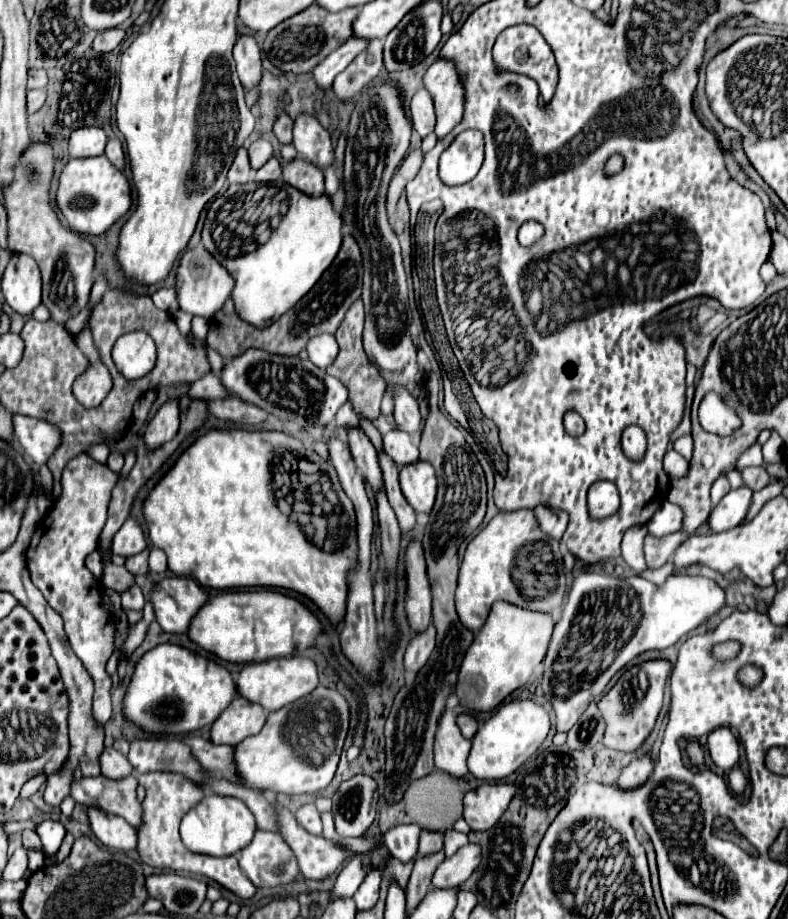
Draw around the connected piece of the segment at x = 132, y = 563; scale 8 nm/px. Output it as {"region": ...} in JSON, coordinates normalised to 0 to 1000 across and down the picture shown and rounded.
{"region":[[[181,598],[181,601],[171,603],[171,605],[164,605],[159,616],[161,616],[161,620],[164,620],[169,627],[174,627],[174,625],[187,625],[187,620],[189,620],[187,607],[189,607],[189,598]]]}

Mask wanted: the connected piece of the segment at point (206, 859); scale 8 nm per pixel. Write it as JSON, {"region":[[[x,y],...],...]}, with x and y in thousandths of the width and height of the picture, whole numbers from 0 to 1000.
{"region":[[[192,840],[174,844],[176,853],[184,855],[187,866],[181,871],[181,899],[175,904],[174,926],[179,936],[194,945],[204,947],[222,947],[222,949],[242,949],[263,953],[273,960],[278,960],[283,966],[298,971],[303,977],[319,977],[324,973],[324,964],[308,953],[301,934],[273,934],[273,931],[258,931],[240,927],[230,912],[227,912],[227,894],[230,890],[260,866],[260,862],[247,855],[242,849],[220,842],[220,840]]]}

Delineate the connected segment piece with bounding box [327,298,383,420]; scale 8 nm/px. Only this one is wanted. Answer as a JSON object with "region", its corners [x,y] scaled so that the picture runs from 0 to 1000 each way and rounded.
{"region":[[[458,324],[451,326],[451,331],[440,337],[438,348],[433,350],[430,359],[425,361],[425,370],[430,374],[430,385],[425,390],[423,396],[415,398],[415,407],[430,411],[440,424],[443,424],[443,437],[451,446],[453,453],[463,455],[463,457],[478,457],[484,446],[484,433],[486,433],[486,409],[481,407],[481,403],[476,400],[476,396],[471,396],[471,392],[466,390],[463,381],[461,381],[461,372],[458,372],[458,363],[461,363],[461,329]]]}

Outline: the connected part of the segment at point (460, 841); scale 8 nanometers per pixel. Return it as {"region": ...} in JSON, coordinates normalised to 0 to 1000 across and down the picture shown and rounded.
{"region":[[[567,903],[565,905],[565,921],[562,921],[562,925],[565,925],[565,931],[570,934],[570,931],[575,931],[585,921],[590,921],[590,918],[595,918],[595,912],[593,912],[593,908],[588,908],[588,905],[580,905],[580,903]]]}

